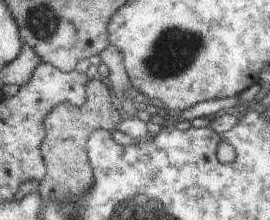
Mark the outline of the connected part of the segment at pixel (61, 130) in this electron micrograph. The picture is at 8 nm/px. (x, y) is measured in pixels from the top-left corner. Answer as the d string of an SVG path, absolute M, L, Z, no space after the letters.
M97 78L86 83L86 100L83 105L59 104L49 111L43 120L44 138L40 145L46 174L36 189L43 200L59 198L67 201L73 196L84 194L92 186L94 175L87 155L87 138L97 128L112 132L121 120L121 113L111 101L107 81Z

